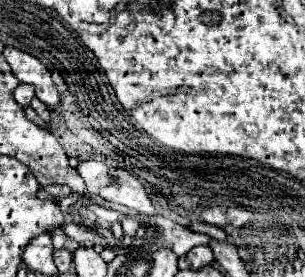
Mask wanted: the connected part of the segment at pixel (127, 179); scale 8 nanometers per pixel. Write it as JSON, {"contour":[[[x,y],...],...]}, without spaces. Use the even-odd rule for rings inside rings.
{"contour":[[[96,160],[80,162],[76,170],[84,178],[90,194],[98,194],[108,202],[118,202],[142,214],[156,214],[156,208],[148,198],[142,180],[132,172]]]}

